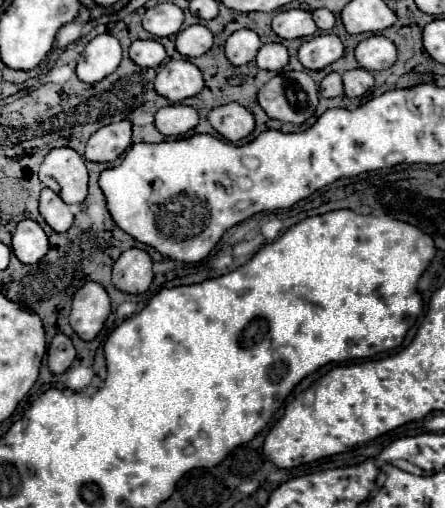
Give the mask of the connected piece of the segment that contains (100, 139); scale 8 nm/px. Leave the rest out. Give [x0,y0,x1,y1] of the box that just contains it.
[86,122,132,162]

